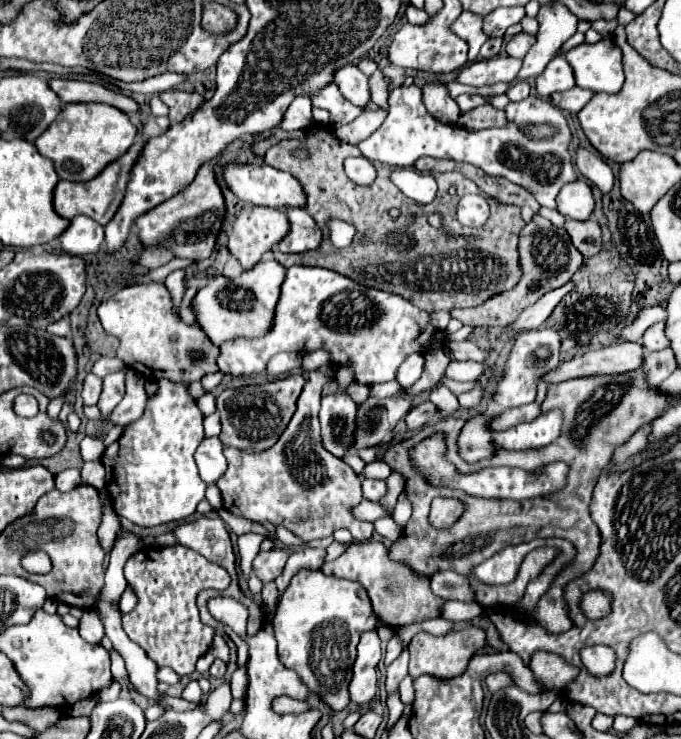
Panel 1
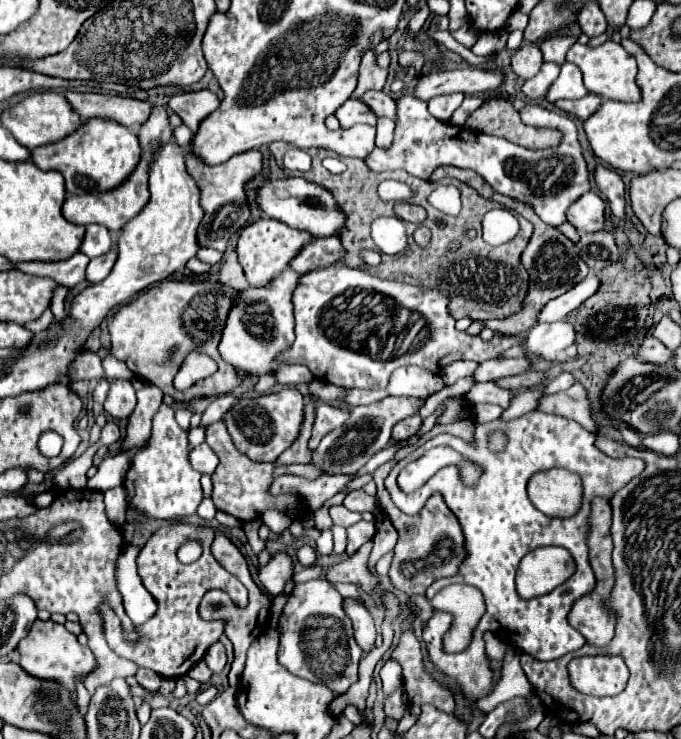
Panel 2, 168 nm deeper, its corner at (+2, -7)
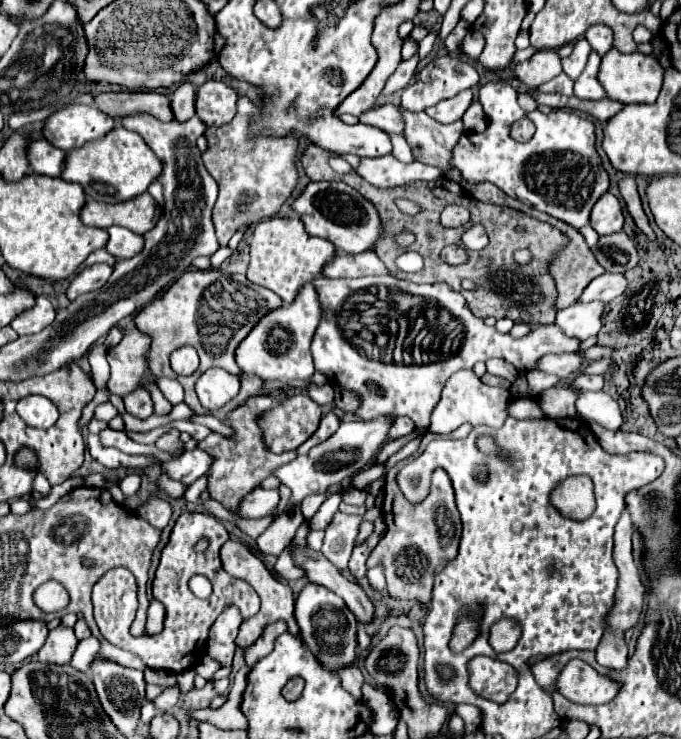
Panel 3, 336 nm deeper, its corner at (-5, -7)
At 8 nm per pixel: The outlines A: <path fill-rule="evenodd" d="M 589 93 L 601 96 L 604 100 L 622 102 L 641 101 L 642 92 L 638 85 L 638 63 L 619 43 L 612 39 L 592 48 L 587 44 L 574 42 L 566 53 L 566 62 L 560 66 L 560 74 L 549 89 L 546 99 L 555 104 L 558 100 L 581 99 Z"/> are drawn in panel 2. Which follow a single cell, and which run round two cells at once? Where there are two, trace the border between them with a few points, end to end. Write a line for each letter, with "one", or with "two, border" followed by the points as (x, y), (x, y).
A: two, border (566, 62), (572, 62), (580, 70), (582, 83), (590, 92)

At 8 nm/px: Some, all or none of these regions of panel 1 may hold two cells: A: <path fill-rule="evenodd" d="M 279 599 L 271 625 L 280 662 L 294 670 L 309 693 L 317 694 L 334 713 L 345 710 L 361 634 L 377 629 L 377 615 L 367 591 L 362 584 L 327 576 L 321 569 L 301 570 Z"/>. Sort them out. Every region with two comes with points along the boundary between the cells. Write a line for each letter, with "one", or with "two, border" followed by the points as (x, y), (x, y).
A: one

